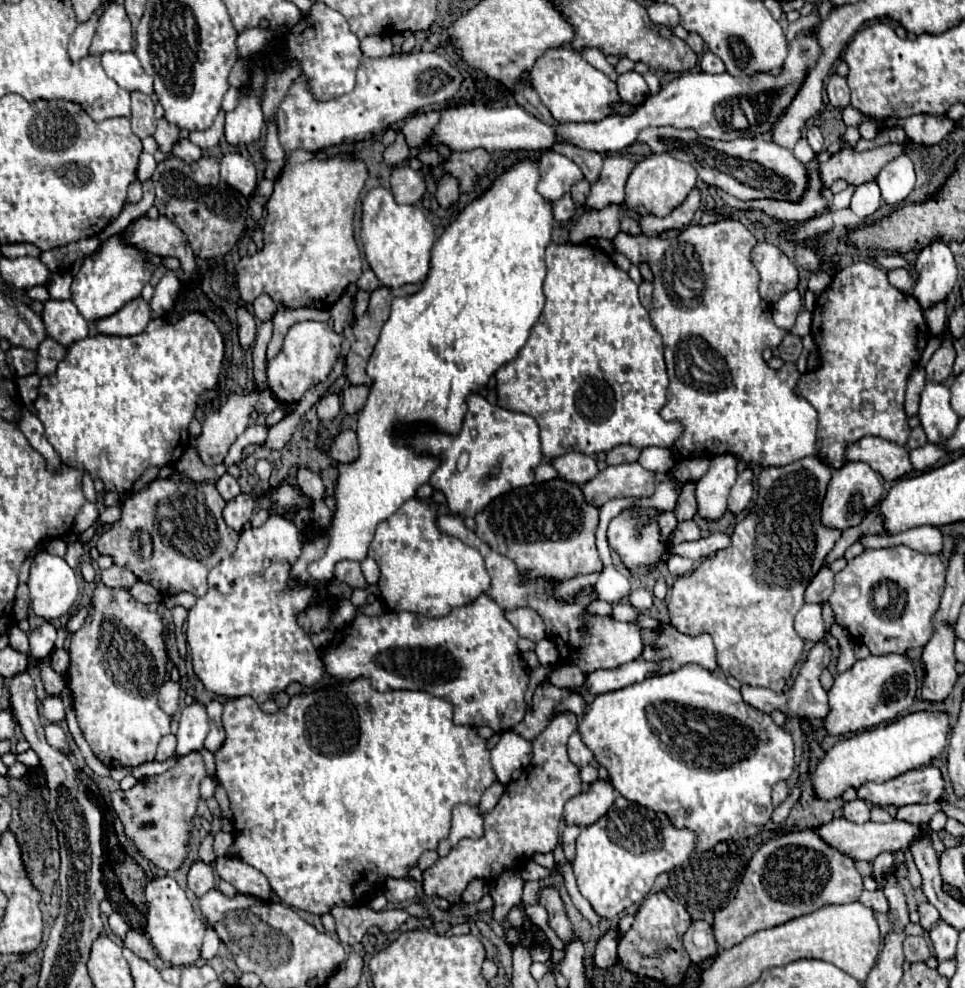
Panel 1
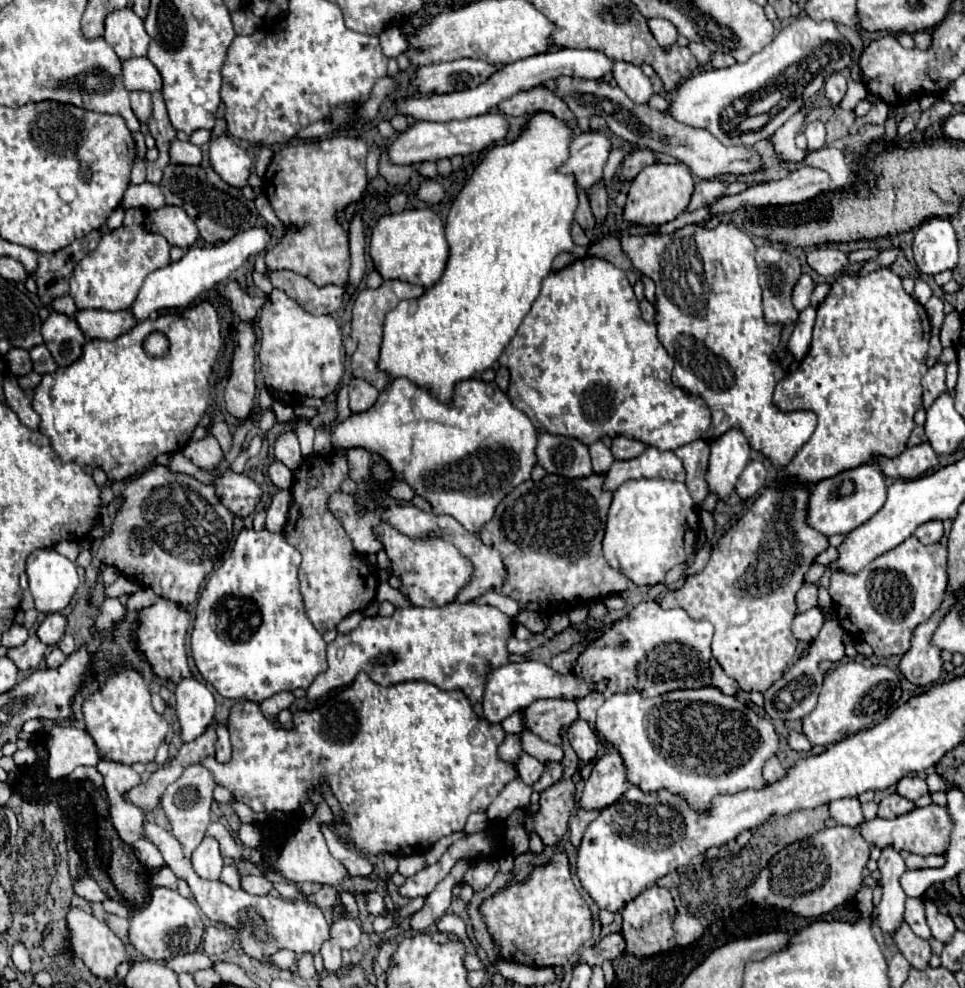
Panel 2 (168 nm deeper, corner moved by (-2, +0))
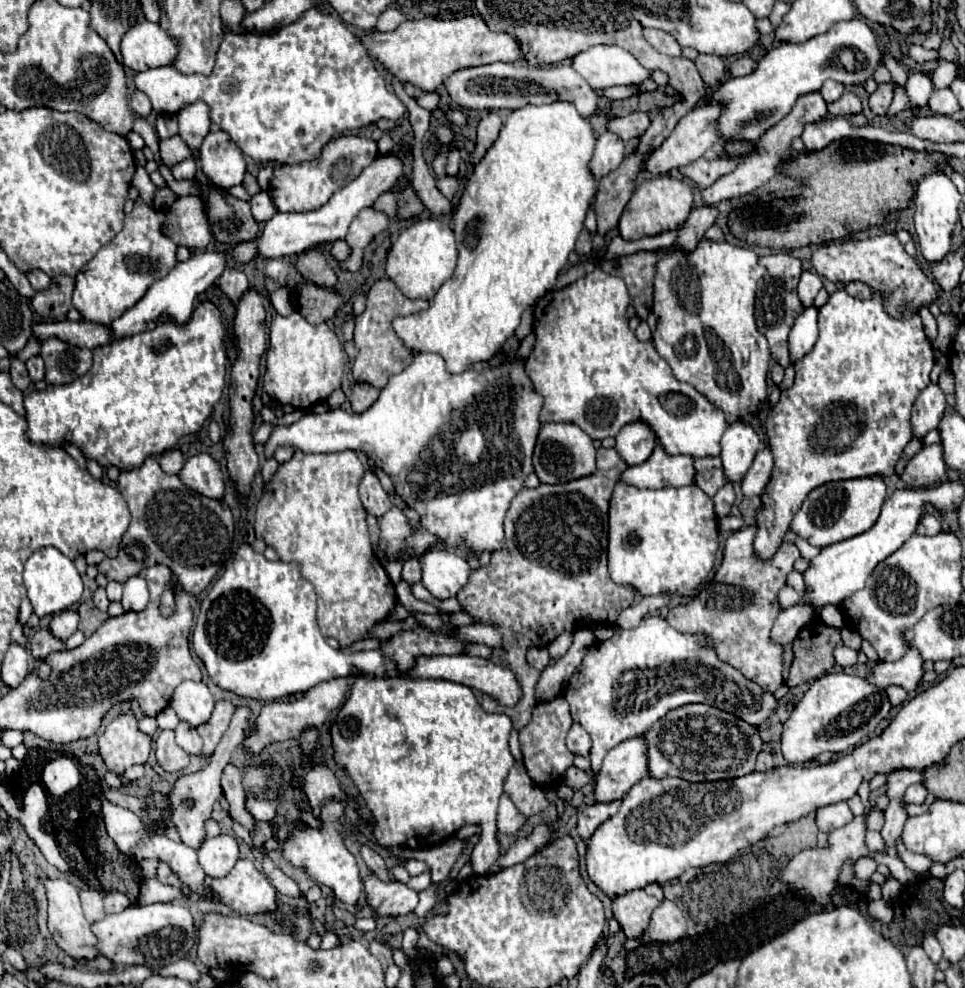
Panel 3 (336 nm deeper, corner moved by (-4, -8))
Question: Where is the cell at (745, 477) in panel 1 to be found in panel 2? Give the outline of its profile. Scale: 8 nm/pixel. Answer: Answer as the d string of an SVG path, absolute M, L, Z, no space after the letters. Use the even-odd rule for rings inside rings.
M750 460L748 466L744 468L744 472L738 478L736 484L736 492L740 498L750 498L754 494L758 494L764 486L766 480L766 468L760 460Z

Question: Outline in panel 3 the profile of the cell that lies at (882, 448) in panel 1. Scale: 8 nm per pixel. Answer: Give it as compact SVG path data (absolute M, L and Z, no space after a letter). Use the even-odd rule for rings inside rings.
M930 444L924 446L902 472L902 480L912 488L926 488L936 484L946 472L946 464L942 460L942 446Z

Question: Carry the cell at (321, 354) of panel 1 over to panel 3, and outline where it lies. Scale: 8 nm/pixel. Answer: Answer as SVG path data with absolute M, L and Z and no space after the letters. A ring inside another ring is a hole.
M298 312L290 316L276 314L270 326L270 346L266 352L264 392L282 406L308 410L324 402L340 388L344 376L344 352L334 330L322 324L306 322Z

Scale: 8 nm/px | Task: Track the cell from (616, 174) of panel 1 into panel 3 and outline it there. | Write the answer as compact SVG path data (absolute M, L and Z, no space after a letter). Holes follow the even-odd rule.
M704 104L704 106L694 108L690 114L686 114L686 116L678 122L678 126L674 128L674 132L662 142L662 146L656 148L656 150L644 160L646 172L650 172L650 174L654 174L654 176L658 176L658 174L668 174L668 172L674 170L674 168L686 166L686 164L690 164L690 162L698 160L700 156L704 156L704 152L706 152L712 144L720 142L720 136L716 134L716 128L714 128L714 120L718 118L718 112L720 112L718 106L706 106L706 104Z

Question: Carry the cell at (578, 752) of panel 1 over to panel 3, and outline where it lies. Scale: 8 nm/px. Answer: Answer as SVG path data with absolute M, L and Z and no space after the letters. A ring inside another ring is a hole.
M572 724L568 736L566 736L566 746L572 754L580 754L580 756L588 756L592 750L592 738L590 734L580 726L580 724Z

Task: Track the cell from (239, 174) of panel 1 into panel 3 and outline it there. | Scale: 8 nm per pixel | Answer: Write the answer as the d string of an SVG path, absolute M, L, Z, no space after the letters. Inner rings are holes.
M224 130L210 132L204 138L200 148L200 164L208 180L226 190L242 184L246 174L242 152Z

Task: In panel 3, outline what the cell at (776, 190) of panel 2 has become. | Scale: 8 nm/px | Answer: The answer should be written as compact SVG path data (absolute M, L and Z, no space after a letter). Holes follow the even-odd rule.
M694 208L690 218L682 224L680 228L680 238L676 242L676 248L682 250L694 250L696 244L704 238L706 230L716 222L718 218L718 210L716 208Z

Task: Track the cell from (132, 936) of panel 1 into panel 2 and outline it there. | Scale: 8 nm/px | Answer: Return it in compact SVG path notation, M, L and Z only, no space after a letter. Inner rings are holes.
M104 914L104 922L108 924L108 928L112 928L112 932L126 942L126 932L128 932L128 920L120 918L120 916L112 916L112 914Z

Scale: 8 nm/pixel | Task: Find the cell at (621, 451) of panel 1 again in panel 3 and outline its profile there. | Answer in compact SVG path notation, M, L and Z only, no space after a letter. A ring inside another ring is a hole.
M628 424L622 428L622 432L616 436L616 452L628 466L642 464L656 446L656 436L646 428L646 424Z

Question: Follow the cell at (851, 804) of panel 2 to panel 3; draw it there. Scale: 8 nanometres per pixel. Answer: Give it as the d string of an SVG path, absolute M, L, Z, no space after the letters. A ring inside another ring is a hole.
M838 802L838 804L830 804L826 808L820 808L816 812L816 824L822 832L830 834L832 830L836 828L842 828L846 826L850 820L854 818L854 814L850 812L848 804L846 802Z

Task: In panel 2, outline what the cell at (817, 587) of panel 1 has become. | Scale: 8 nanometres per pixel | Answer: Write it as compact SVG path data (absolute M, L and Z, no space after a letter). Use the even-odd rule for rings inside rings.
M804 584L800 588L800 592L796 594L796 612L802 614L810 608L818 606L818 590L816 590L816 584Z

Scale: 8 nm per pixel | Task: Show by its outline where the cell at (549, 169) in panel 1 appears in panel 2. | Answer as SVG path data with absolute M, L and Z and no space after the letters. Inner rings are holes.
M586 132L574 138L570 146L570 158L562 166L564 174L574 174L582 190L602 180L602 168L612 150L612 142L602 132Z

